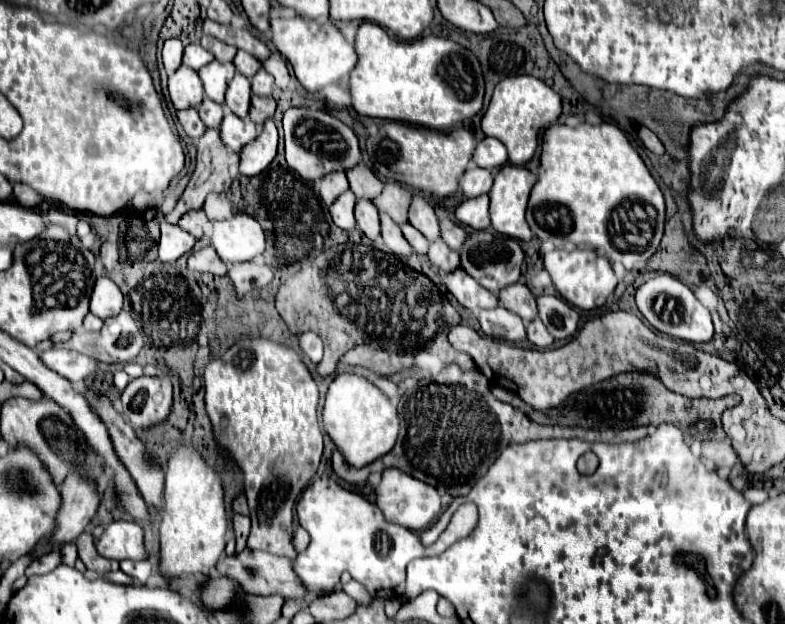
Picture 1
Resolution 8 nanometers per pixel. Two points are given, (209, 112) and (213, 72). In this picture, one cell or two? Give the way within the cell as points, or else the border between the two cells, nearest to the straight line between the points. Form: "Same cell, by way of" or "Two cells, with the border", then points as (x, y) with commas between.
Two cells, with the border (205, 97), (209, 97), (210, 99), (212, 99), (213, 102), (221, 103), (224, 105)

